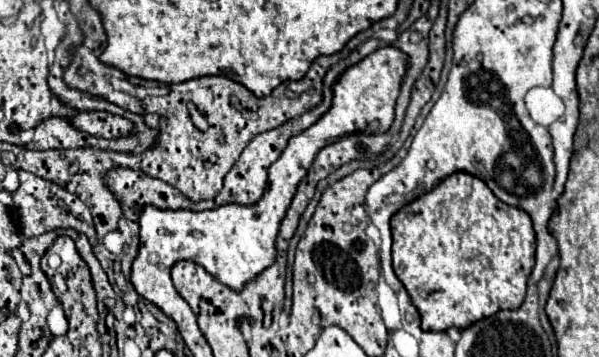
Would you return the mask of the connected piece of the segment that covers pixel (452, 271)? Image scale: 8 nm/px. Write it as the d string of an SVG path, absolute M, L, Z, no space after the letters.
M452 173L448 175L446 179L442 179L432 191L420 195L418 199L406 203L400 211L396 211L392 215L392 221L390 221L390 227L392 227L392 237L394 237L394 243L392 243L392 267L394 267L394 273L396 277L402 281L402 285L406 287L414 307L418 309L420 317L422 317L422 329L424 331L446 331L450 327L456 327L456 329L466 329L470 327L472 323L484 319L484 317L490 317L494 315L496 311L500 309L518 309L526 297L526 283L528 283L528 277L530 277L530 271L534 267L534 229L532 229L532 221L528 217L526 211L518 209L518 207L512 207L512 205L506 205L502 203L500 199L494 197L494 193L486 187L486 183L470 173Z

